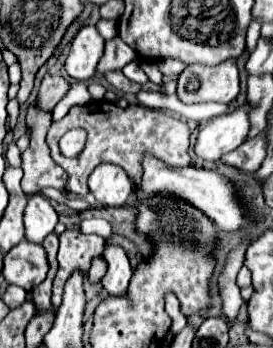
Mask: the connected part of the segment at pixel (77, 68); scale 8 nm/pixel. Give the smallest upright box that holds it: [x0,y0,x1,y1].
[65,27,103,81]

